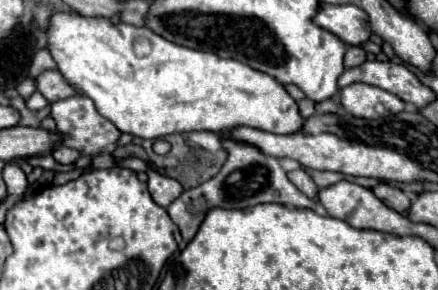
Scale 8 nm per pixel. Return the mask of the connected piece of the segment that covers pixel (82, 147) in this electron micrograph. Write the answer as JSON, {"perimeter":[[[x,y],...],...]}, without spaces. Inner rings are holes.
{"perimeter":[[[72,96],[66,100],[58,100],[52,104],[52,118],[56,120],[56,130],[64,136],[64,144],[80,150],[82,154],[94,154],[92,168],[110,168],[114,158],[110,152],[116,148],[116,140],[120,138],[118,128],[96,112],[96,106],[88,96]]]}

